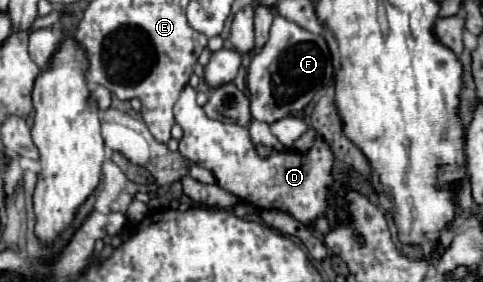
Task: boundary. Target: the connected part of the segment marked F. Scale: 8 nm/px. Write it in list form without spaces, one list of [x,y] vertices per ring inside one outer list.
[[[276,16],[270,28],[270,40],[252,58],[248,68],[252,118],[272,124],[290,112],[298,112],[328,80],[332,80],[332,58],[326,40],[320,34],[312,34],[298,24]]]

